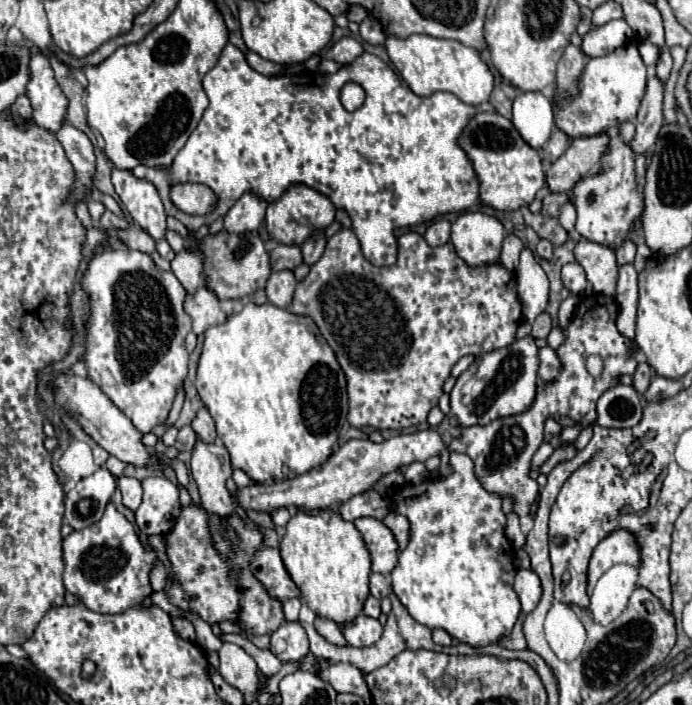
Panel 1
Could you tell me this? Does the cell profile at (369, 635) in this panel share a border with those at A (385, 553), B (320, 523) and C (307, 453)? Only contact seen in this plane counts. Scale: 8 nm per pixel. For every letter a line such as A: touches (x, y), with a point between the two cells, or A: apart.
A: apart
B: touches (351, 621)
C: apart

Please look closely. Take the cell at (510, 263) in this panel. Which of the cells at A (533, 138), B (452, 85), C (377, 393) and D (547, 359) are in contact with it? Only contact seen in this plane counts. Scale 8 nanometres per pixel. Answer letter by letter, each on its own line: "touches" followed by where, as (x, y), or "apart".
A: apart
B: apart
C: touches (505, 267)
D: apart

